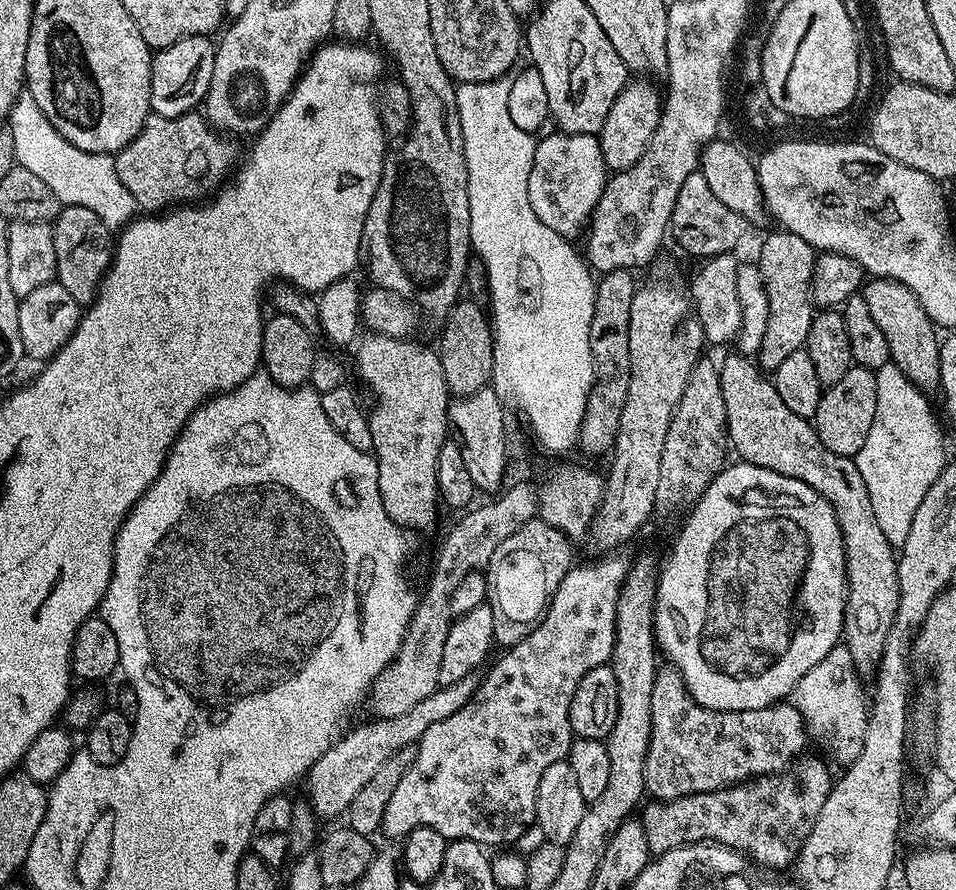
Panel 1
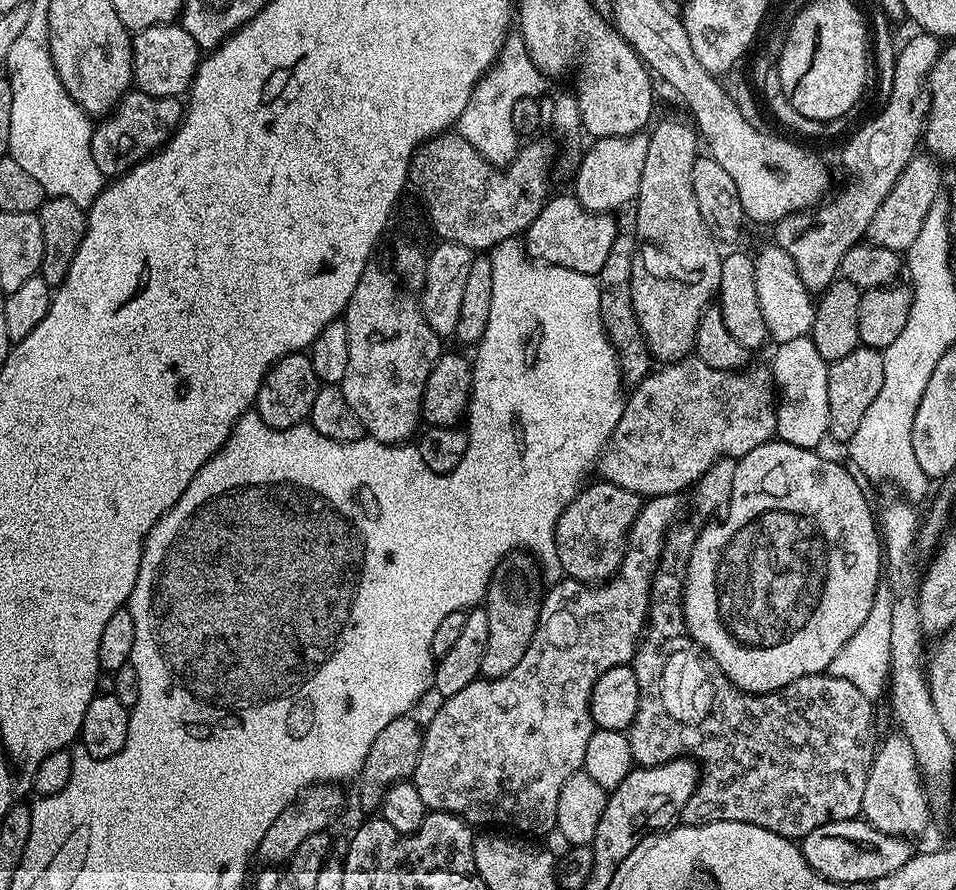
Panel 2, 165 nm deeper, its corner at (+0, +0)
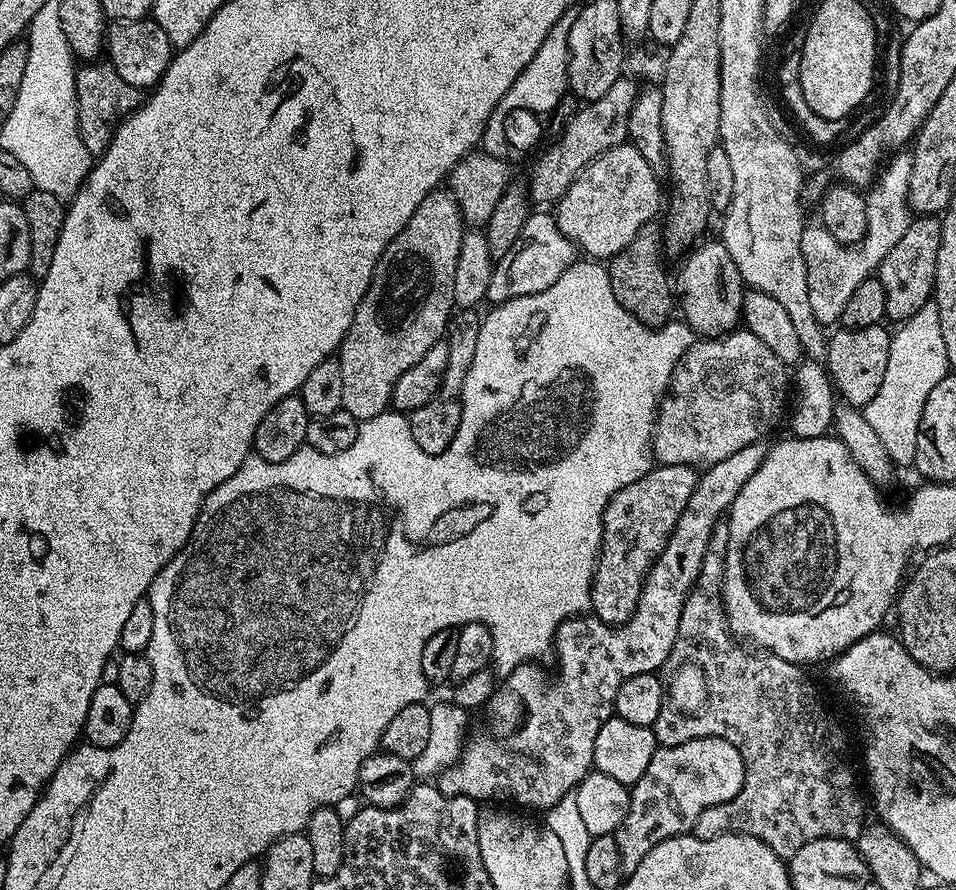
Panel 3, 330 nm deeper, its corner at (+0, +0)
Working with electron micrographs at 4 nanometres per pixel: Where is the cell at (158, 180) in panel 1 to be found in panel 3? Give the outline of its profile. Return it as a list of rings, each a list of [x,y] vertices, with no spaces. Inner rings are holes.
[[[84,62],[76,69],[76,109],[78,110],[78,130],[82,146],[99,158],[108,149],[108,143],[117,126],[125,116],[131,116],[142,103],[141,89],[130,86],[130,82],[118,78],[118,74],[107,62]]]

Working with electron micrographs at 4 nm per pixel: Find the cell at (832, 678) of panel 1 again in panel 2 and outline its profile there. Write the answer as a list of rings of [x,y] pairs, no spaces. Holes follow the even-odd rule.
[[[886,582],[878,586],[874,594],[874,606],[870,606],[870,614],[866,614],[866,622],[858,626],[854,638],[834,654],[834,662],[830,662],[827,675],[846,678],[846,682],[854,682],[862,694],[870,701],[879,701],[880,695],[885,695],[890,684],[888,671],[890,670],[890,610],[892,609],[892,587]]]

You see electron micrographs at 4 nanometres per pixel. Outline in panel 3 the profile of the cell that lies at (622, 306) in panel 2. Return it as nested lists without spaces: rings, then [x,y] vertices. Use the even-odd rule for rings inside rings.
[[[655,223],[642,226],[638,234],[617,256],[607,261],[610,286],[614,290],[614,298],[630,314],[634,314],[644,324],[659,326],[669,319],[674,312],[674,288],[670,276],[664,273],[664,264],[660,261],[660,244],[662,248],[662,232],[656,229]]]

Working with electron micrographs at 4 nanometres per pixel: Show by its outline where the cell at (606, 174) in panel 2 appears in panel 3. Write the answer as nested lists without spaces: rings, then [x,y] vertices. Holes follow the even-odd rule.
[[[625,142],[606,150],[602,155],[587,164],[574,178],[574,182],[566,190],[566,194],[554,205],[554,215],[558,230],[570,238],[570,242],[576,245],[577,249],[585,257],[595,258],[604,262],[613,256],[617,256],[642,230],[642,226],[653,223],[657,218],[656,211],[660,208],[660,180],[656,177],[657,169],[630,142]]]

